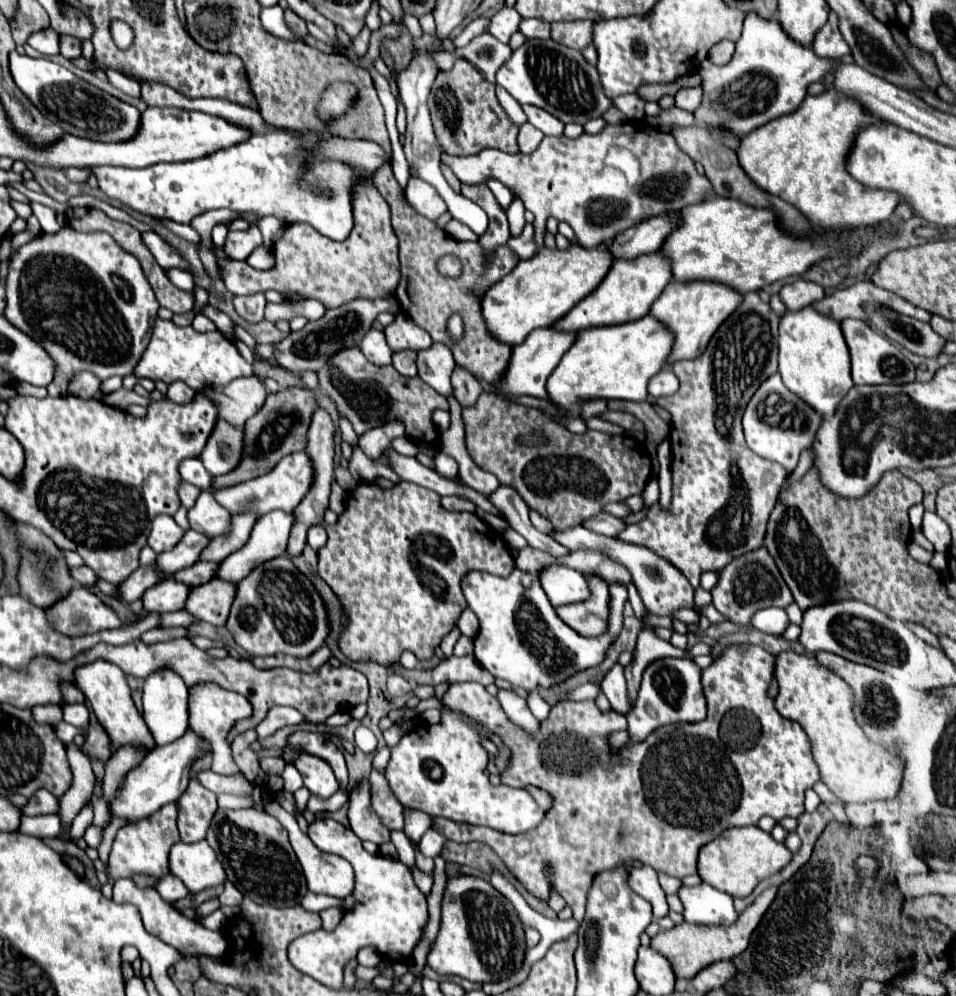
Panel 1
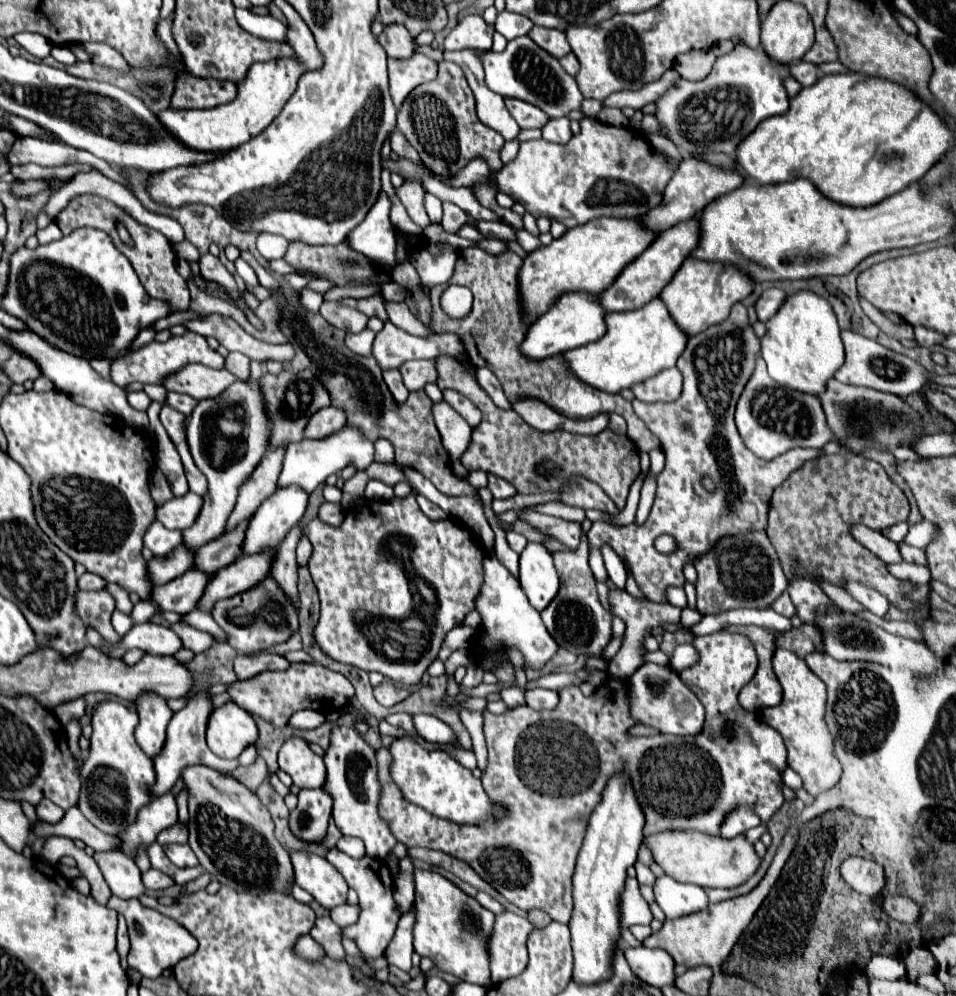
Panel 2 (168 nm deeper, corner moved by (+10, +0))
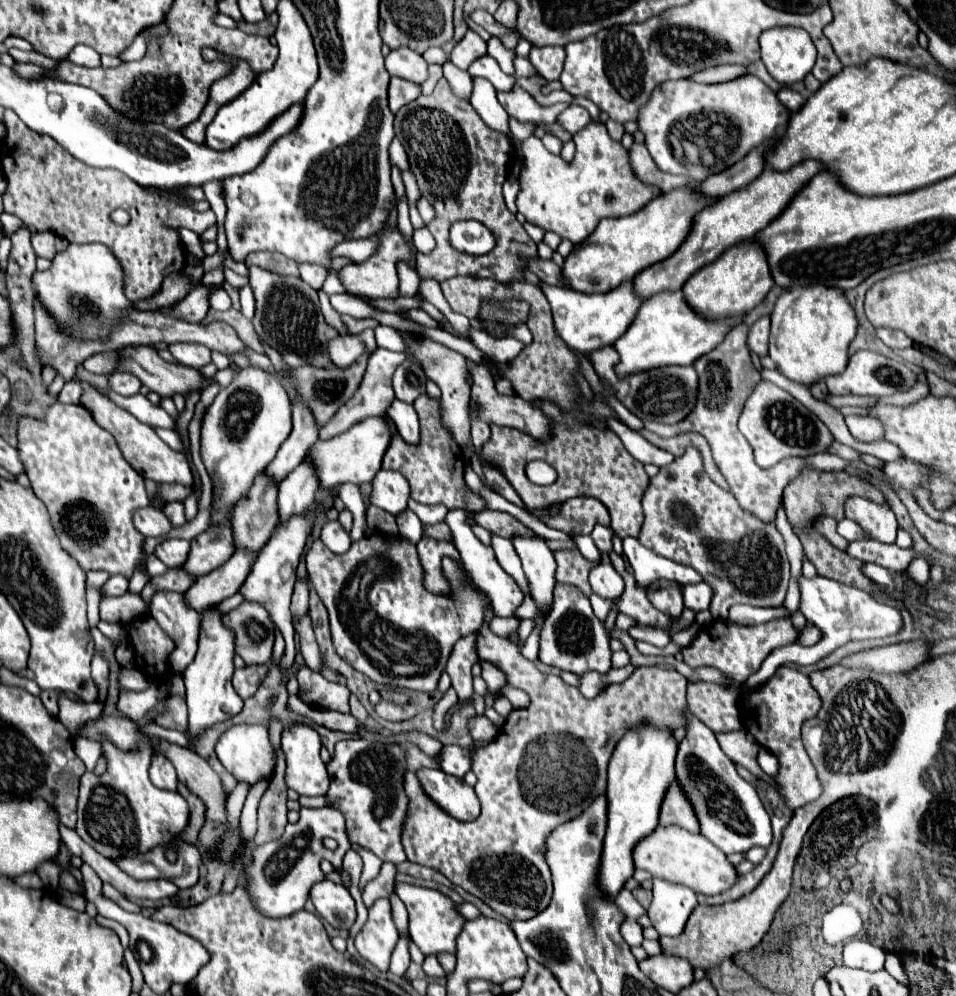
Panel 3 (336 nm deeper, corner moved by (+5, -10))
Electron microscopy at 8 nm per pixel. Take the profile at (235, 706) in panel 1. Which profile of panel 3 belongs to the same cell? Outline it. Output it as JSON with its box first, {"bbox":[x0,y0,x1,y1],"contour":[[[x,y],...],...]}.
{"bbox":[217,724,275,786],"contour":[[[239,724],[239,726],[231,726],[217,742],[217,758],[219,762],[225,766],[227,772],[231,772],[237,782],[245,782],[249,786],[255,786],[259,780],[269,780],[273,778],[275,772],[275,750],[271,746],[269,734],[265,726],[259,724]]]}

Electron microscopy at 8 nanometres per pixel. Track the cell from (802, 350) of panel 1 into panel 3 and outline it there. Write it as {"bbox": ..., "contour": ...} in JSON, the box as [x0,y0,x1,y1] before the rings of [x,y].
{"bbox":[769,286,857,386],"contour":[[[803,286],[785,290],[771,312],[769,356],[787,378],[809,386],[827,374],[839,374],[847,364],[847,348],[857,334],[857,316],[843,290],[831,286]]]}

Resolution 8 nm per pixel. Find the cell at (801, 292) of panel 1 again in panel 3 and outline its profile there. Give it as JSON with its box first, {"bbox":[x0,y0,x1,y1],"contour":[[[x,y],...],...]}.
{"bbox":[747,318,769,358],"contour":[[[761,318],[757,320],[751,328],[749,328],[749,334],[747,334],[747,348],[751,350],[751,354],[755,354],[757,358],[763,358],[767,356],[767,338],[769,334],[769,318]]]}

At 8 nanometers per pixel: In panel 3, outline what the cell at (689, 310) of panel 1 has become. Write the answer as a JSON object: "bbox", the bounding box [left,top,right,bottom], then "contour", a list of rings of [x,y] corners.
{"bbox":[683,242,775,320],"contour":[[[743,242],[725,250],[715,262],[697,270],[685,282],[683,292],[689,306],[695,308],[701,316],[719,320],[719,318],[729,318],[737,314],[747,314],[749,310],[753,310],[757,304],[763,302],[763,298],[773,286],[775,282],[767,264],[767,254],[761,248],[761,244]]]}

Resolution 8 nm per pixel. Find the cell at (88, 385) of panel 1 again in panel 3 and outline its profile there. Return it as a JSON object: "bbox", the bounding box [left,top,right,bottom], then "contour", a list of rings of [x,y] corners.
{"bbox":[81,384,193,484],"contour":[[[83,384],[83,396],[81,396],[81,406],[85,406],[89,410],[89,414],[93,416],[93,420],[107,432],[113,434],[115,442],[119,444],[119,450],[123,452],[123,458],[147,480],[155,480],[155,482],[177,482],[177,484],[191,484],[193,476],[189,470],[189,464],[185,460],[185,456],[181,452],[171,450],[155,432],[151,426],[139,422],[135,416],[131,416],[127,410],[119,408],[115,402],[111,402],[107,396],[99,394],[95,388],[91,388],[89,384]]]}

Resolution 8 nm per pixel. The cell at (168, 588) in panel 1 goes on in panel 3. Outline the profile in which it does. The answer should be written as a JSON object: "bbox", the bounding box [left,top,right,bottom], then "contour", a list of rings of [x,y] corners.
{"bbox":[185,550,253,612],"contour":[[[237,550],[223,566],[195,580],[195,584],[185,592],[187,604],[201,612],[201,608],[209,608],[209,604],[219,604],[227,596],[233,596],[249,576],[253,562],[253,552]]]}

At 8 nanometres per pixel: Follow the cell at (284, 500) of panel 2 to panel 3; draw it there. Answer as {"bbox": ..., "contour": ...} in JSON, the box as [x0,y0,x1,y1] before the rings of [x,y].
{"bbox":[279,458,319,522],"contour":[[[305,458],[279,484],[279,518],[281,518],[281,522],[285,522],[293,514],[311,512],[317,490],[319,490],[319,478],[315,474],[311,460]]]}

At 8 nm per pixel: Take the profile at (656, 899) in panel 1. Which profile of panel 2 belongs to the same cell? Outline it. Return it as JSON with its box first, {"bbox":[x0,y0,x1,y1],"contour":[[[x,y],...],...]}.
{"bbox":[620,878,654,928],"contour":[[[626,878],[620,912],[622,912],[622,926],[624,928],[634,926],[634,924],[650,924],[654,918],[648,902],[640,894],[640,884],[636,878]]]}

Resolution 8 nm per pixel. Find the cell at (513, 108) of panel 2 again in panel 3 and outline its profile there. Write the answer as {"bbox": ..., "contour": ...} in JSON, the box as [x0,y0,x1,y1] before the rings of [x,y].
{"bbox":[497,86,567,124],"contour":[[[513,86],[509,92],[497,92],[497,100],[507,110],[509,116],[521,122],[547,122],[553,124],[557,114],[567,108],[567,104],[553,104],[553,106],[539,106],[523,88]]]}

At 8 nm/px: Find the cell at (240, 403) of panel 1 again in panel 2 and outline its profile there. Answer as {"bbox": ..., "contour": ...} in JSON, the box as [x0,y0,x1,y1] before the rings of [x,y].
{"bbox":[166,366,242,400],"contour":[[[188,366],[188,370],[180,370],[176,378],[168,378],[166,390],[182,392],[192,396],[194,400],[208,400],[220,396],[234,382],[242,382],[238,376],[226,370],[208,370],[208,366]]]}

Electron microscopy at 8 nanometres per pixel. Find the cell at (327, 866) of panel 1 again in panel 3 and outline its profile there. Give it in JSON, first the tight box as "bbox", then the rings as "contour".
{"bbox":[311,880,357,930],"contour":[[[323,880],[311,888],[311,900],[321,918],[337,930],[349,930],[357,918],[355,900],[349,890],[331,880]]]}

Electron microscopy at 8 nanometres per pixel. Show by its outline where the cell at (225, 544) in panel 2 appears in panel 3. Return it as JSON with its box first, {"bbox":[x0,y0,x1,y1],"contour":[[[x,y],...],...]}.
{"bbox":[233,472,279,552],"contour":[[[259,472],[249,488],[249,492],[233,508],[233,536],[235,548],[247,548],[259,552],[271,538],[277,522],[279,510],[273,508],[273,498],[277,502],[277,484],[265,472]]]}

